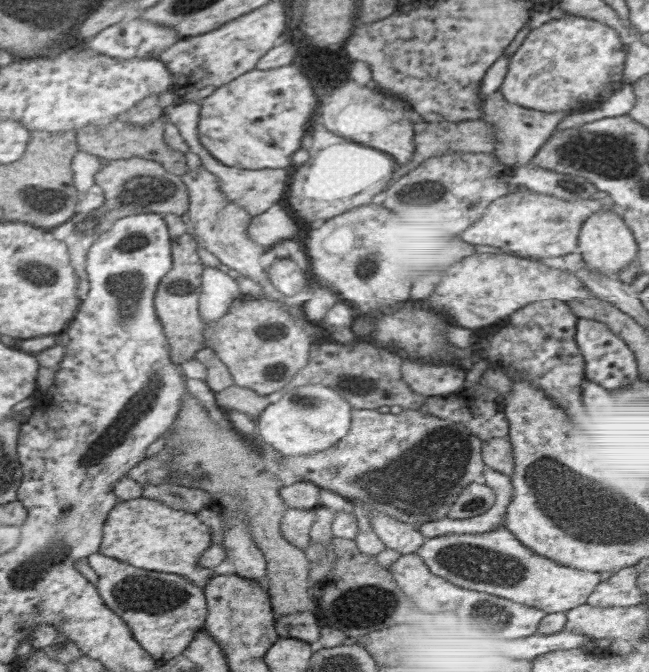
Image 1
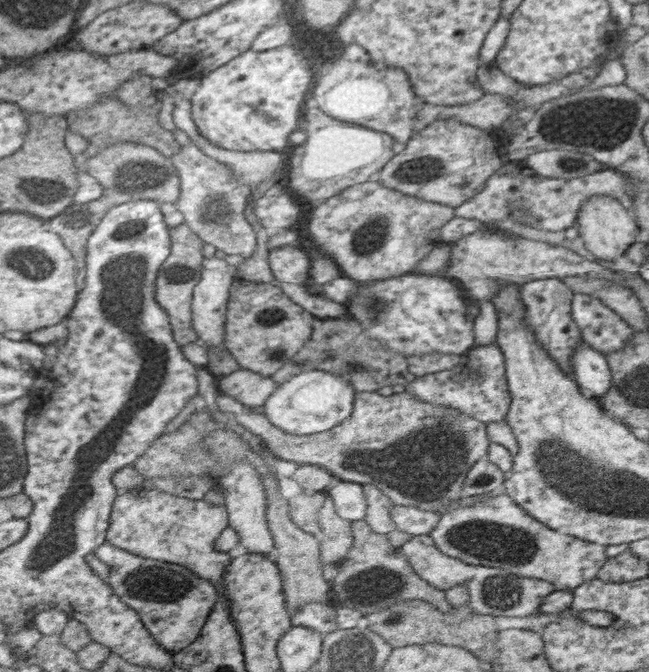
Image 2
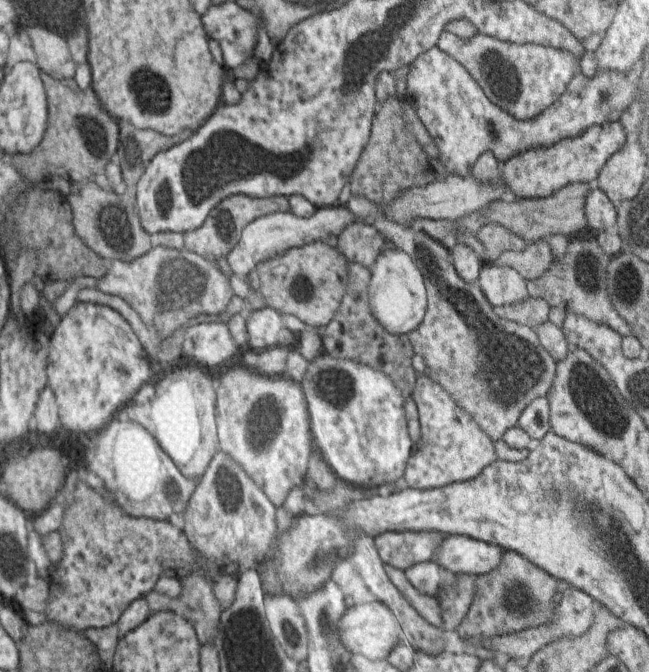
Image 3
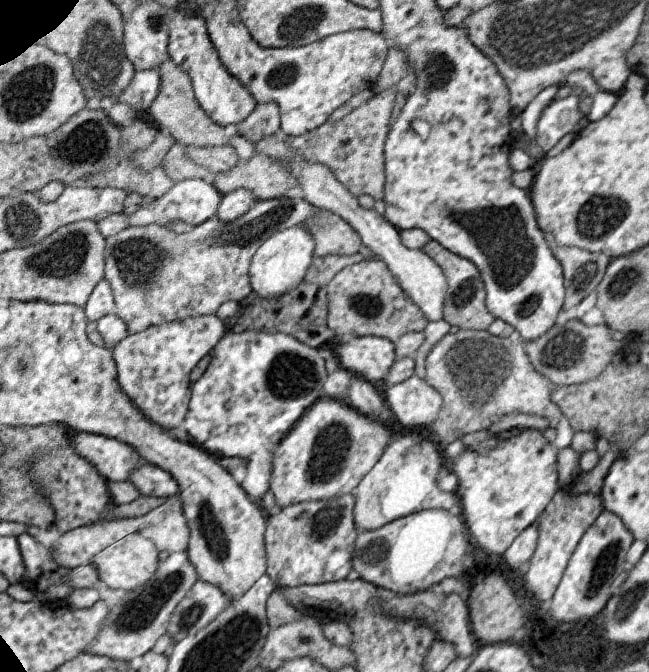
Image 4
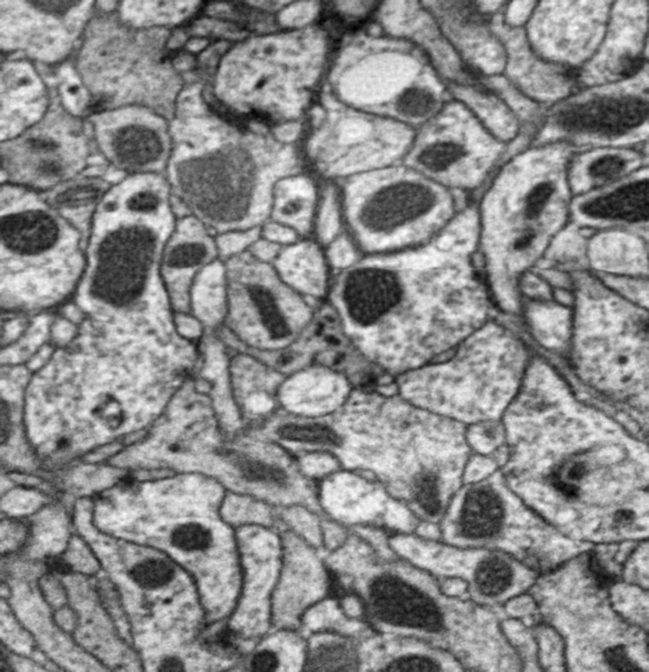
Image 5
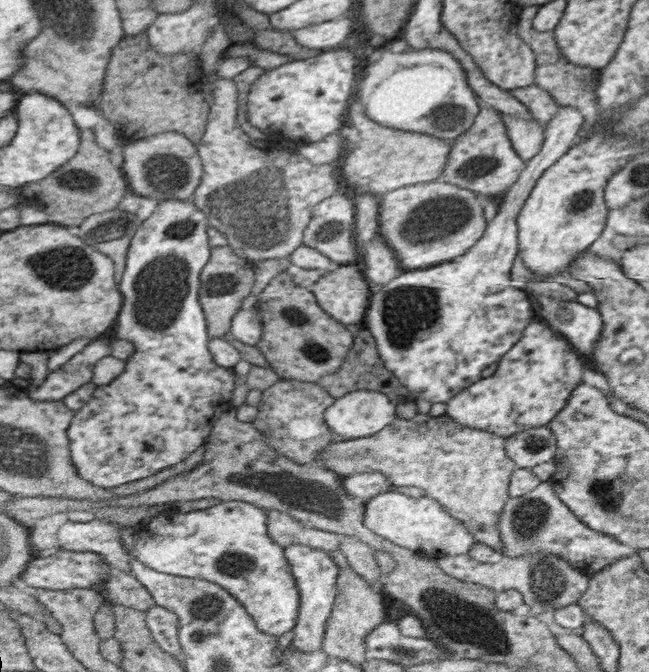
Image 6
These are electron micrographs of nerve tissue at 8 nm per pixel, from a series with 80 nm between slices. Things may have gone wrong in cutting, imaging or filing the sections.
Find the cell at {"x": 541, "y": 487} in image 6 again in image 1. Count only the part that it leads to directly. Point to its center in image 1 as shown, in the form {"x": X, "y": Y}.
{"x": 495, "y": 563}

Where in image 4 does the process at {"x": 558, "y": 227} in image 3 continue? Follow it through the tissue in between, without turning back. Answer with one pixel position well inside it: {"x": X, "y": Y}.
{"x": 188, "y": 123}

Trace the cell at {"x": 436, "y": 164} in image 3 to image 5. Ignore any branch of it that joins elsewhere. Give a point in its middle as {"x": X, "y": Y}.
{"x": 187, "y": 437}

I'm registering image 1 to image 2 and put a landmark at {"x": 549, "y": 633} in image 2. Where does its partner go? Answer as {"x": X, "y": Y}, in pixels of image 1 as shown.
{"x": 539, "y": 659}

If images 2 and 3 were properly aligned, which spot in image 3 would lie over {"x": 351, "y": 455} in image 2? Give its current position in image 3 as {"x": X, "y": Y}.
{"x": 460, "y": 305}

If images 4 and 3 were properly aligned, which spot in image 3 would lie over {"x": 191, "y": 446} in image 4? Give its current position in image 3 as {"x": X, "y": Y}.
{"x": 382, "y": 498}

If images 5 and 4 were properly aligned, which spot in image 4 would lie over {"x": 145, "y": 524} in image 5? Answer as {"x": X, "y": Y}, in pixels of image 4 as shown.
{"x": 330, "y": 57}

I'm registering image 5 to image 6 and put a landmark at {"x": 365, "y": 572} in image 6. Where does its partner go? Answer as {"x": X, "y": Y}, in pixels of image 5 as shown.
{"x": 315, "y": 550}

